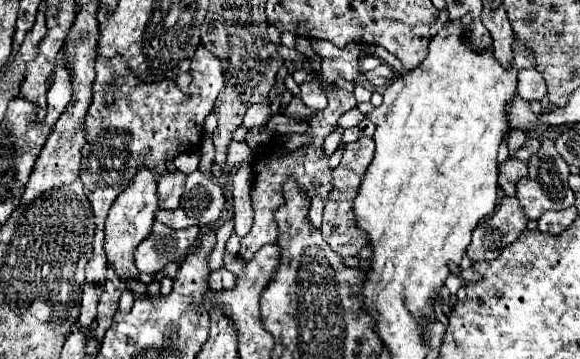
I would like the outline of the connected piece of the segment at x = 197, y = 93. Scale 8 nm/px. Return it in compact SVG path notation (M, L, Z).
M203 45L191 61L190 74L193 83L189 85L189 95L183 95L173 80L164 80L149 85L141 83L129 69L125 69L123 57L97 57L95 61L95 83L93 83L93 103L85 117L85 145L81 149L81 181L85 185L85 195L91 201L97 229L95 229L95 249L93 259L87 263L87 281L81 297L81 315L79 325L85 333L85 343L91 339L91 325L97 319L97 303L103 293L107 257L103 251L103 229L105 217L129 181L133 173L145 165L153 175L167 171L167 161L175 159L185 151L197 151L203 141L203 123L205 117L213 111L213 103L224 85L222 63L211 55Z

